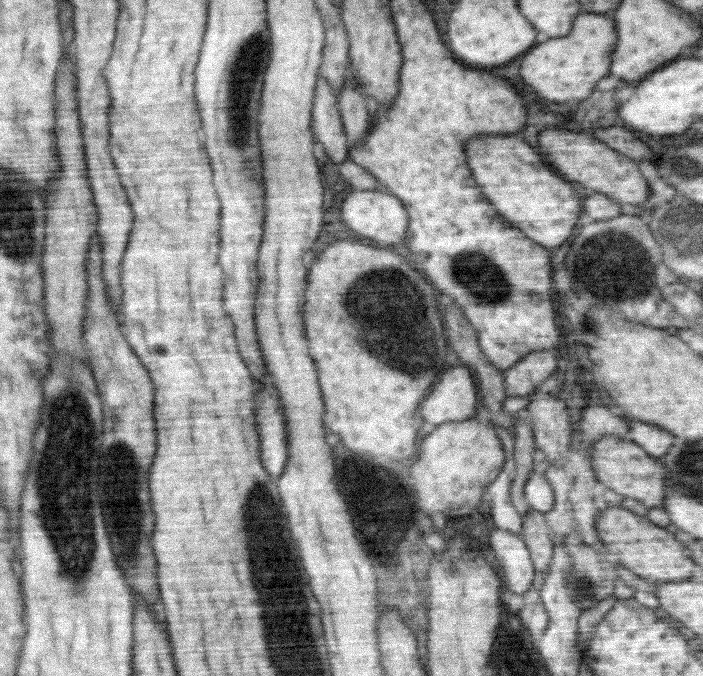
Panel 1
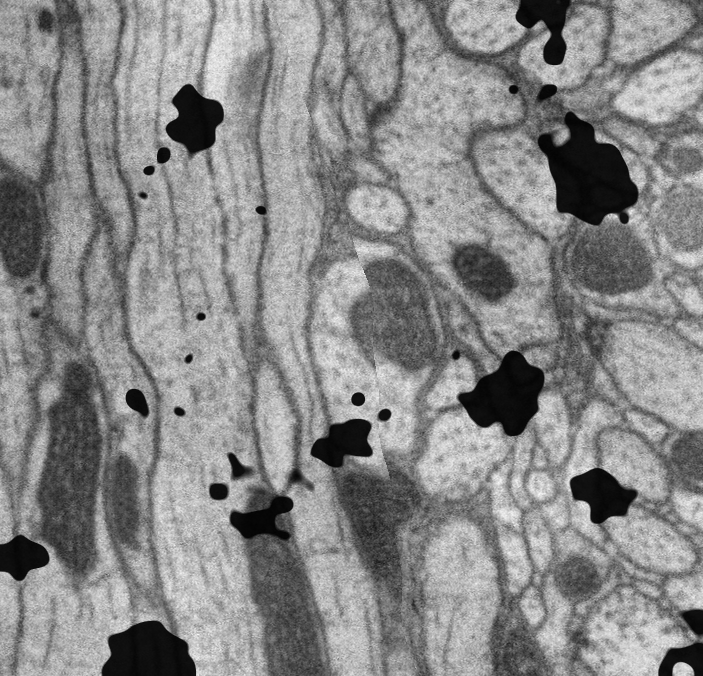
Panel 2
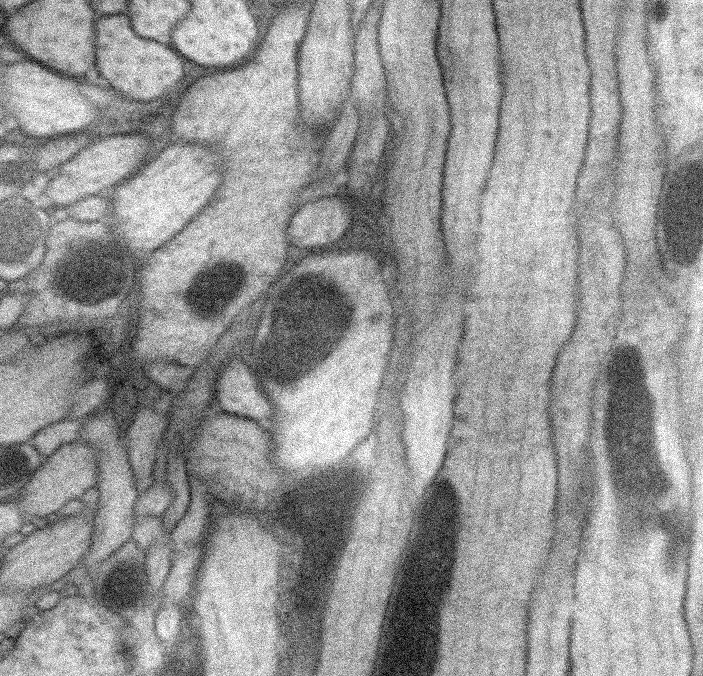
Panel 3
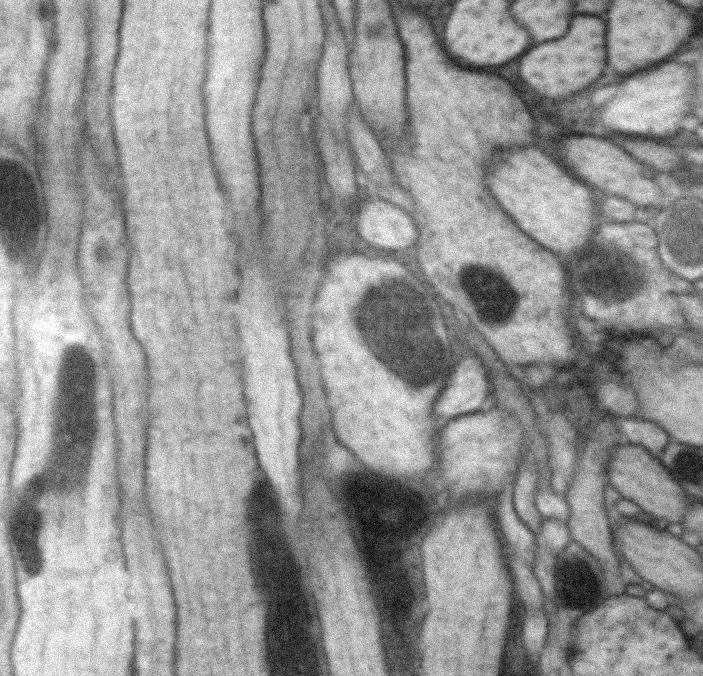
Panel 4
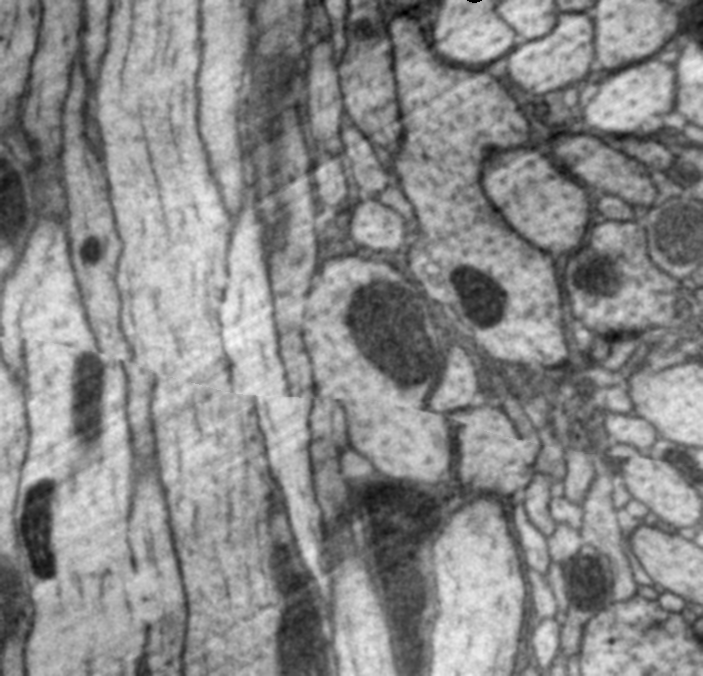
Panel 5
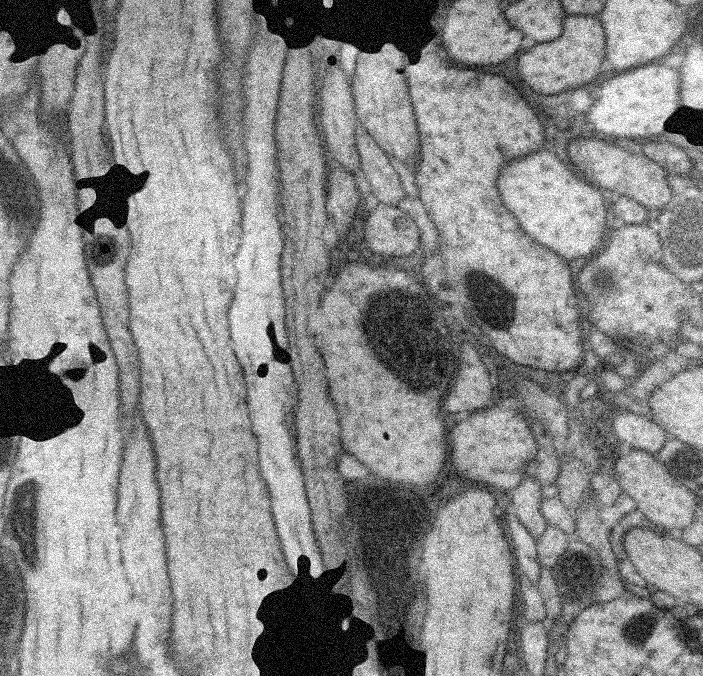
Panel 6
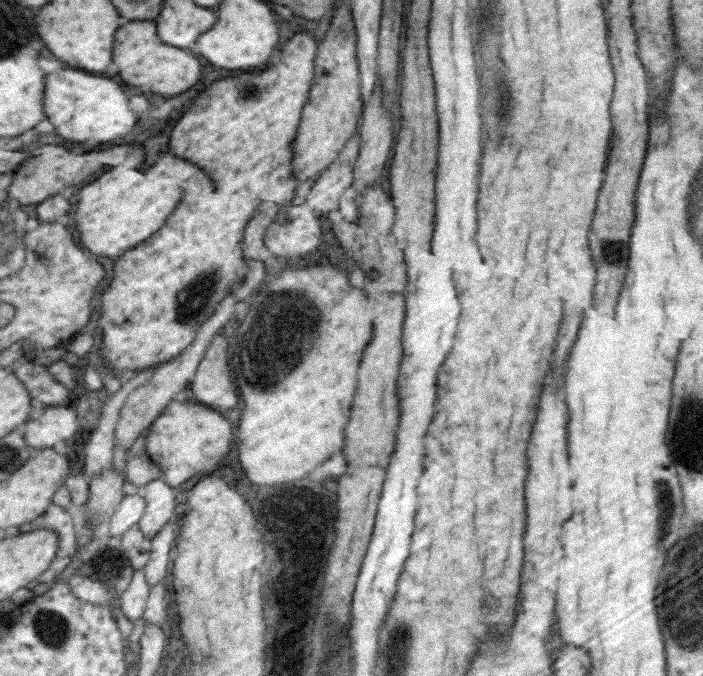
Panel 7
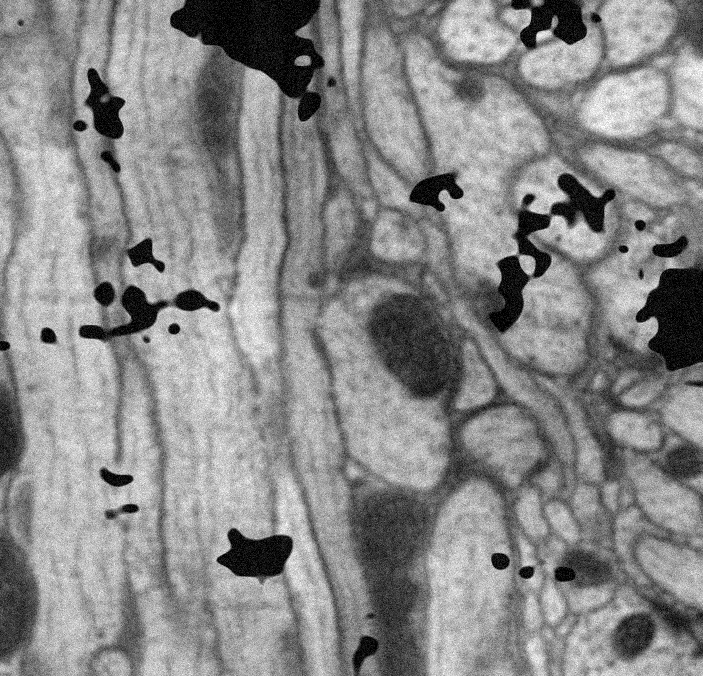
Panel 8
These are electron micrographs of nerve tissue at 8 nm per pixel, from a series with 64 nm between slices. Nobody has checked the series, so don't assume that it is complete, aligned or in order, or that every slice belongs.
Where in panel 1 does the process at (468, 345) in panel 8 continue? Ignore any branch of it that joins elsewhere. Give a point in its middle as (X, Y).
(453, 398)

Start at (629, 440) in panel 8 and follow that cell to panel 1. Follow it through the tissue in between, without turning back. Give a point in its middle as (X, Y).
(656, 441)

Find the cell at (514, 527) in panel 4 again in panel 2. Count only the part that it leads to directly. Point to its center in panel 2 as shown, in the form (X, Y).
(501, 506)

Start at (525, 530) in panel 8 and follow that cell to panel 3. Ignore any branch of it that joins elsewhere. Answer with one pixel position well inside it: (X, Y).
(177, 476)

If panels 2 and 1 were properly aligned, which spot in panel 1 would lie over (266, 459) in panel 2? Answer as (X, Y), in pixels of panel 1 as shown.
(263, 448)

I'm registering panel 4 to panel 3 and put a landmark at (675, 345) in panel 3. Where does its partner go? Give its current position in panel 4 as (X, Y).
(27, 345)

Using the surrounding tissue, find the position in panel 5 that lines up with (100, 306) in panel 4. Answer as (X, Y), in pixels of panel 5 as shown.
(89, 304)

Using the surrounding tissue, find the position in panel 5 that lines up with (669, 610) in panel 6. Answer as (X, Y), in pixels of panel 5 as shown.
(680, 612)

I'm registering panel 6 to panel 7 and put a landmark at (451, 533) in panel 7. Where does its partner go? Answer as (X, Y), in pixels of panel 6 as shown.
(236, 537)

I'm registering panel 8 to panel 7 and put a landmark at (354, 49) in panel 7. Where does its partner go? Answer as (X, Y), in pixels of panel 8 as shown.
(363, 45)

